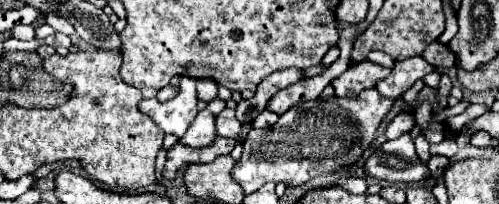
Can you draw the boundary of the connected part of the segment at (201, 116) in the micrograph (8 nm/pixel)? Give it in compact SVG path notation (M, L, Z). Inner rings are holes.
M198 111L194 121L188 127L188 133L180 137L180 143L186 147L204 147L216 139L216 129L214 129L214 115L210 111Z

